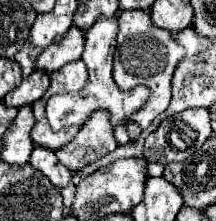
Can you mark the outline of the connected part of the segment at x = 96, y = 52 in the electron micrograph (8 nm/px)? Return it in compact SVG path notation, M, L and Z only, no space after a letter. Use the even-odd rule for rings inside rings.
M116 16L114 18L98 18L98 22L94 22L94 26L86 32L86 48L84 48L82 60L86 62L88 72L90 72L88 84L84 86L84 90L80 90L76 94L56 94L48 100L46 116L48 116L52 130L60 130L60 128L72 126L72 124L82 126L84 120L98 108L108 110L112 114L112 124L116 126L120 122L126 122L148 100L150 90L146 86L136 86L130 92L122 92L112 78L112 54L114 54L114 46L116 46L116 34L118 34Z

